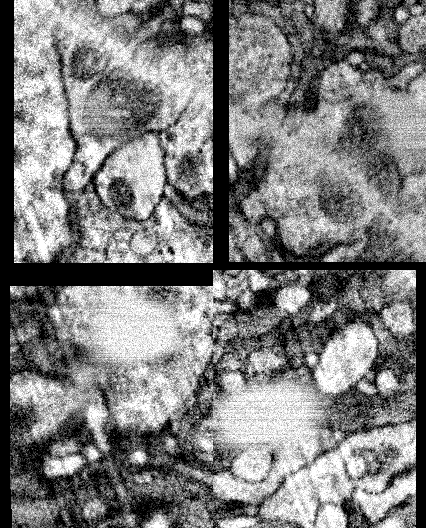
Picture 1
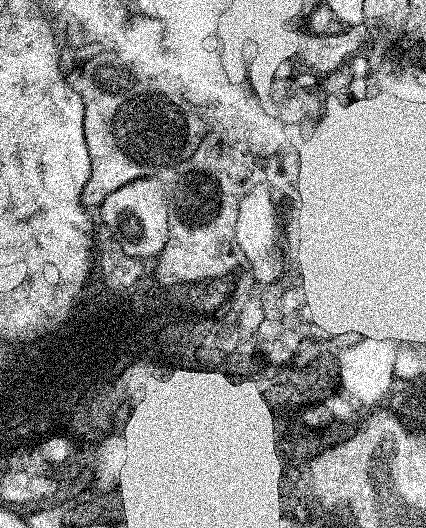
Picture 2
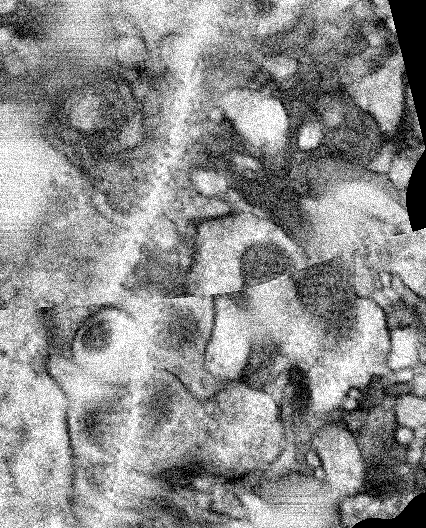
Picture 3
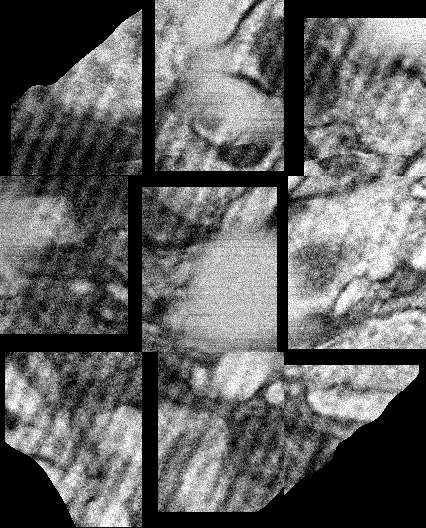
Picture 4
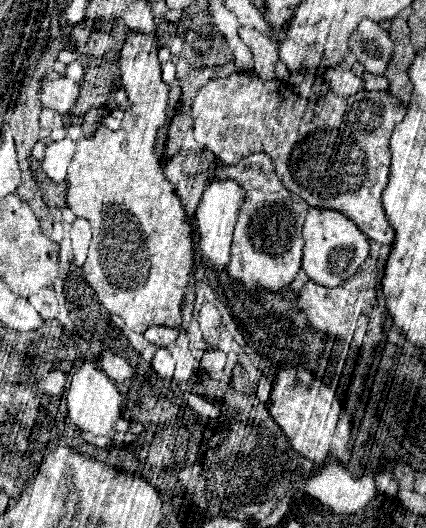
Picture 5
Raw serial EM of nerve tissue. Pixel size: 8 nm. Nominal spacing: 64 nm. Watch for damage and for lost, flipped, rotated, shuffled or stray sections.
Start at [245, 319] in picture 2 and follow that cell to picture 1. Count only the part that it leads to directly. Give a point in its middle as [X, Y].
[255, 254]

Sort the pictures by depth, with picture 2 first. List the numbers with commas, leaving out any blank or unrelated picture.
2, 4, 5, 3, 1

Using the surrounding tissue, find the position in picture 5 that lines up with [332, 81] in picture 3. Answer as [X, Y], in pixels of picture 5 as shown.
[16, 433]

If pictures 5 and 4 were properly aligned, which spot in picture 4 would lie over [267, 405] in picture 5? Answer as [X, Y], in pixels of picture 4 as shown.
[88, 246]

